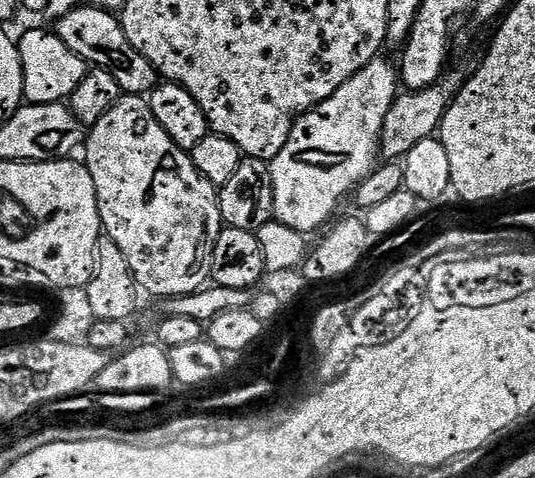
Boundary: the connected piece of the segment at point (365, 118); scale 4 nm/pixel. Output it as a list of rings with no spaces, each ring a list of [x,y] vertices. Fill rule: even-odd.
[[[379,57],[344,81],[332,97],[295,121],[284,149],[269,160],[276,193],[274,219],[280,225],[288,225],[310,237],[313,231],[321,232],[335,218],[338,202],[346,194],[347,198],[379,162],[384,119],[399,93],[399,68]]]

